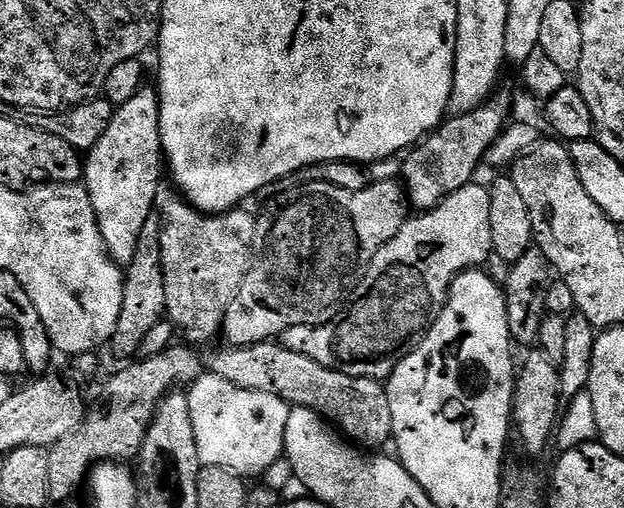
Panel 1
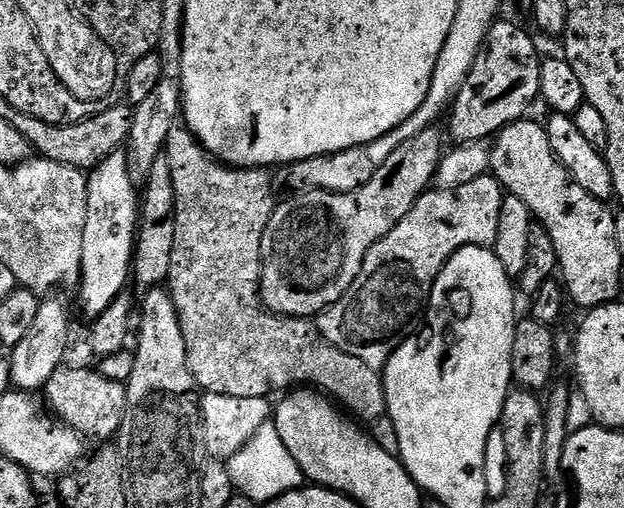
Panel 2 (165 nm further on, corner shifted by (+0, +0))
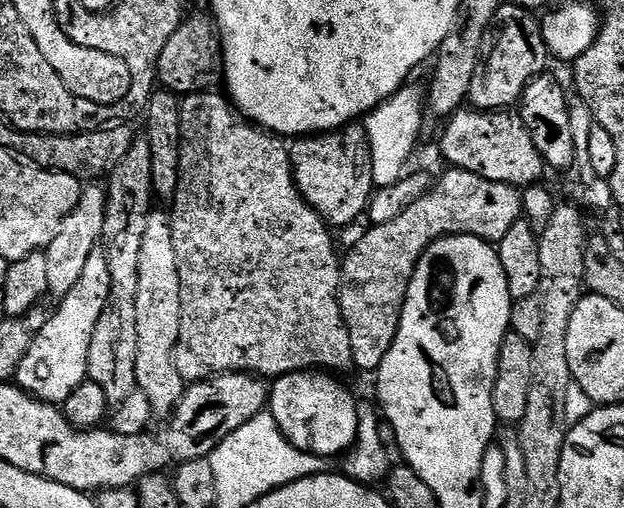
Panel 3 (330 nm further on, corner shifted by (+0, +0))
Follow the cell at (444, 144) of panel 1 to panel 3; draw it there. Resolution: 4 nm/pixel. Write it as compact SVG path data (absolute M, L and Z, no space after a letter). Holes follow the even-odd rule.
M505 2L494 14L484 39L485 51L478 70L474 70L474 82L470 82L467 103L482 112L512 110L519 105L526 86L541 75L550 61L550 53L540 29L540 20L519 3Z

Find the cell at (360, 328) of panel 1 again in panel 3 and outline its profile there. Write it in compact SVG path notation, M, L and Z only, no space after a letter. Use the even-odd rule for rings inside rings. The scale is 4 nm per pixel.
M449 167L447 171L441 180L439 177L433 183L432 189L427 194L406 206L406 210L402 210L402 214L394 218L394 222L369 227L367 229L369 232L349 250L348 256L346 252L343 257L340 274L340 309L346 322L346 330L350 334L352 363L357 369L361 368L368 374L375 373L380 367L382 358L386 358L398 334L408 287L425 250L443 236L477 236L479 240L487 240L489 244L496 246L502 238L506 238L506 230L510 230L510 226L514 226L514 222L522 218L521 189L514 188L511 184L490 182L490 178L470 174L461 168Z

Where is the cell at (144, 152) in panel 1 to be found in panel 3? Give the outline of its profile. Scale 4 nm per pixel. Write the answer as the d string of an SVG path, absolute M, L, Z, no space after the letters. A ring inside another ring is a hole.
M97 246L86 261L74 290L58 301L56 313L53 311L46 326L38 329L30 350L26 350L26 358L22 358L18 366L15 383L31 396L37 396L49 404L63 405L64 400L74 394L76 387L88 379L88 355L94 326L98 326L109 298L110 265L106 262L103 247Z

